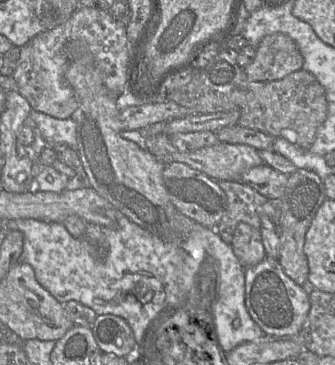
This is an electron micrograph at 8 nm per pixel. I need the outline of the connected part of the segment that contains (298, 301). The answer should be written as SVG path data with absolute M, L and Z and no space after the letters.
M266 256L259 264L244 268L245 305L252 319L272 338L297 335L310 310L309 290L294 282L278 259Z

